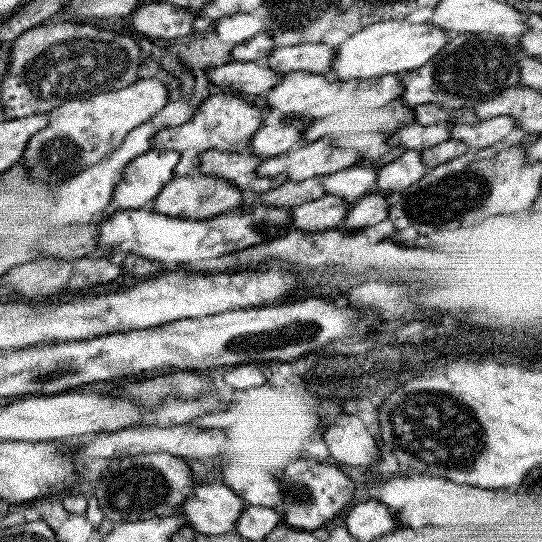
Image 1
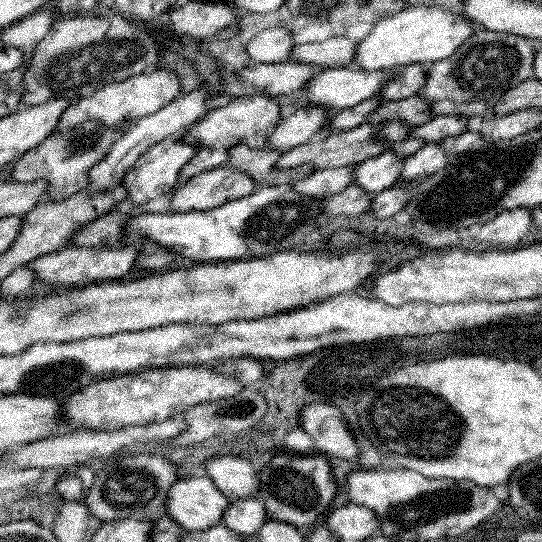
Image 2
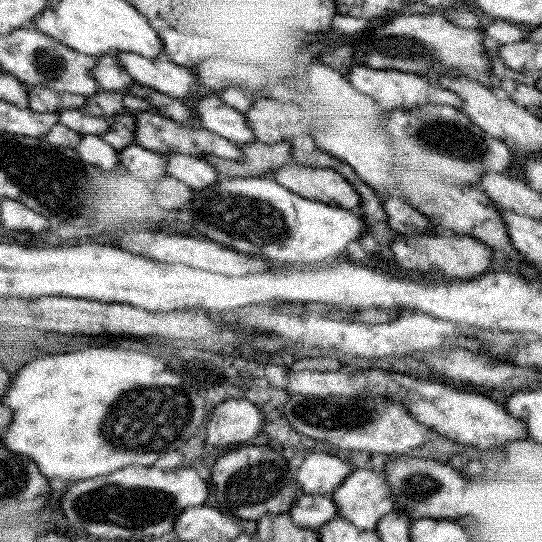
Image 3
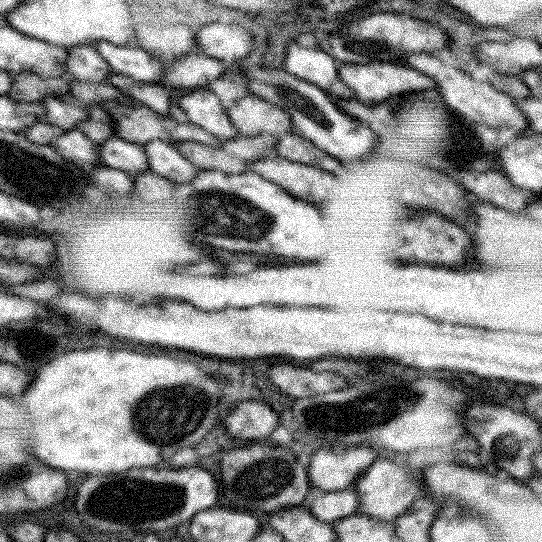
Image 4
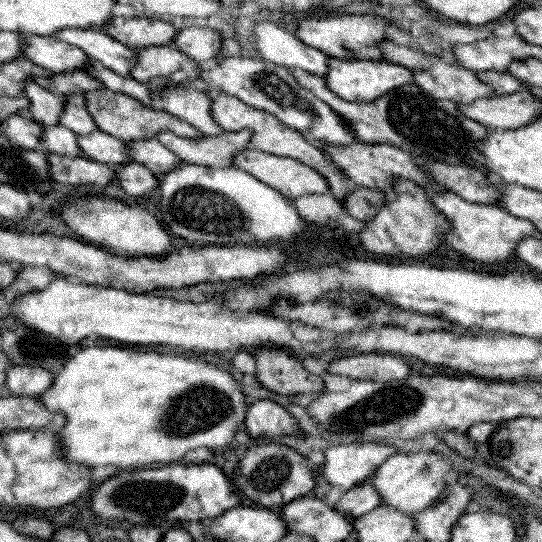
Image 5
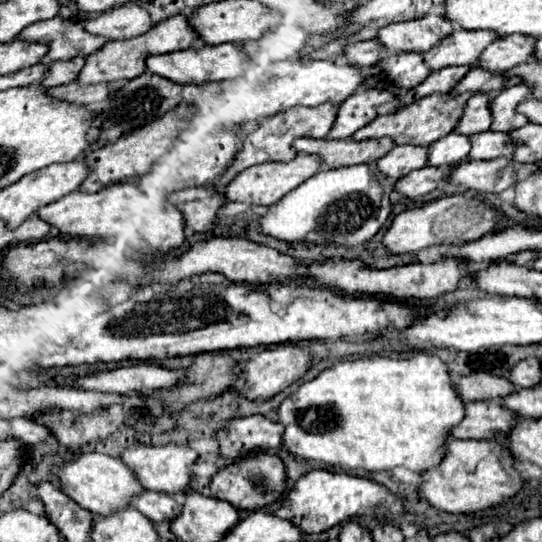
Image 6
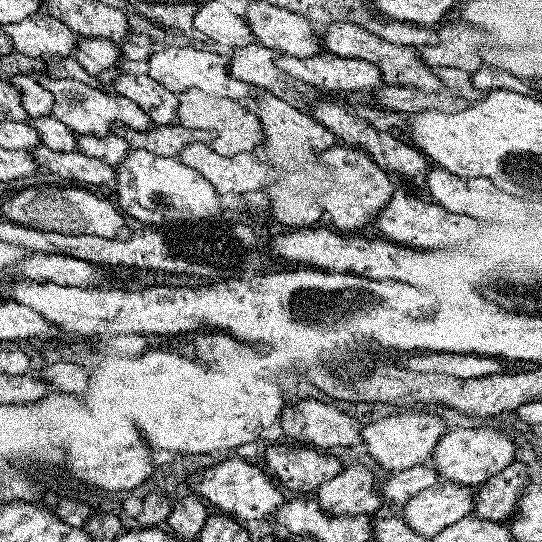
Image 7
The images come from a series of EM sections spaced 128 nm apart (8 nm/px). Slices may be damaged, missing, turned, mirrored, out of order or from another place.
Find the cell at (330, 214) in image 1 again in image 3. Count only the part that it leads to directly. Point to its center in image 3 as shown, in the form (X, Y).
(170, 193)

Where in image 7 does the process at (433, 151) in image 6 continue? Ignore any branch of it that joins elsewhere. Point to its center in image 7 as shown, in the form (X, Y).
(52, 132)

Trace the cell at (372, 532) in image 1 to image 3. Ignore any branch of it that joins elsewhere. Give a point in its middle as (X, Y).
(206, 525)

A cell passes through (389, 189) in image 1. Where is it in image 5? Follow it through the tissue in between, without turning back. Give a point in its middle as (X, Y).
(55, 139)

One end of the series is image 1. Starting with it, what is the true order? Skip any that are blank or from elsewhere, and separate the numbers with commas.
1, 2, 3, 4, 5, 6, 7

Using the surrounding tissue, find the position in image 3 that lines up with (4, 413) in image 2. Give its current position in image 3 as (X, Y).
(537, 413)

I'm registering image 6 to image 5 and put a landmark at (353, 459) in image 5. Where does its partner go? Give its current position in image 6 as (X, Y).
(180, 470)

